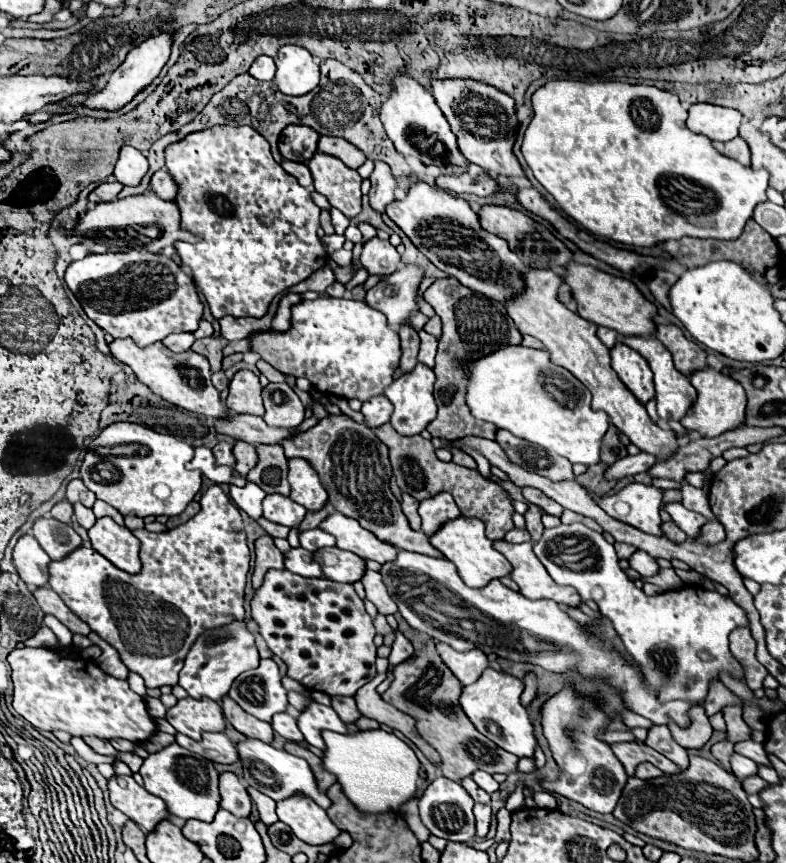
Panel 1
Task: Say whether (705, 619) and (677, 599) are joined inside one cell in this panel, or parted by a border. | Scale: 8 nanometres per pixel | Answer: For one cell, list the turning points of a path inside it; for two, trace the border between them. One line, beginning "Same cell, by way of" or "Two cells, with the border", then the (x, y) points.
Same cell, by way of (705, 617)

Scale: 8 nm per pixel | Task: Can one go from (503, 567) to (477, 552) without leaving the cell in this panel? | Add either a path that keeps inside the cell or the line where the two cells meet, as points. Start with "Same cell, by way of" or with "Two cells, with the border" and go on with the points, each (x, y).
Same cell, by way of (497, 562)

